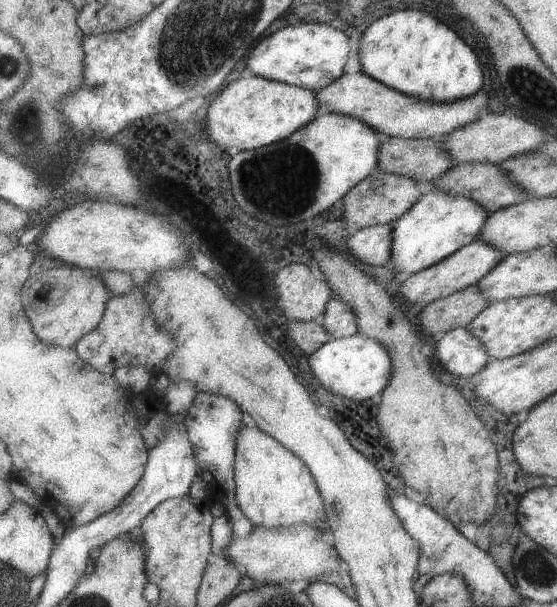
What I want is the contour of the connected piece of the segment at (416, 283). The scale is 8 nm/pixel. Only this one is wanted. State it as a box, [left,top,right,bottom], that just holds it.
[398,239,505,308]

